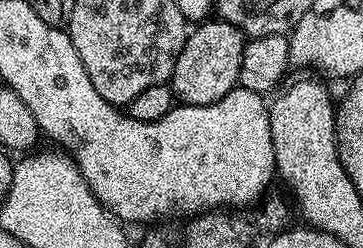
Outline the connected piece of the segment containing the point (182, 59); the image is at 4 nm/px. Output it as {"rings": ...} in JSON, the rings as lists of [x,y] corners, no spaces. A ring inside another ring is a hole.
{"rings":[[[220,18],[199,22],[195,27],[198,28],[195,31],[193,28],[187,34],[184,49],[180,49],[180,57],[176,57],[176,65],[168,80],[175,100],[188,107],[212,105],[238,86],[240,57],[244,46],[242,32]]]}

